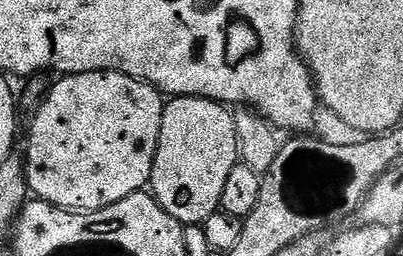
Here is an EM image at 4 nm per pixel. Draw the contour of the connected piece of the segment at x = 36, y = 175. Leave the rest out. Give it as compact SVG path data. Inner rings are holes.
M87 72L77 76L61 75L57 84L48 89L47 96L35 105L36 113L28 124L28 145L22 151L24 169L28 179L28 191L37 200L45 200L55 208L65 208L71 212L97 212L106 206L114 206L114 202L122 202L122 198L130 198L130 194L143 192L149 187L152 178L152 167L158 150L158 138L162 130L162 114L166 103L165 97L154 86L143 84L140 80L130 78L121 72Z

